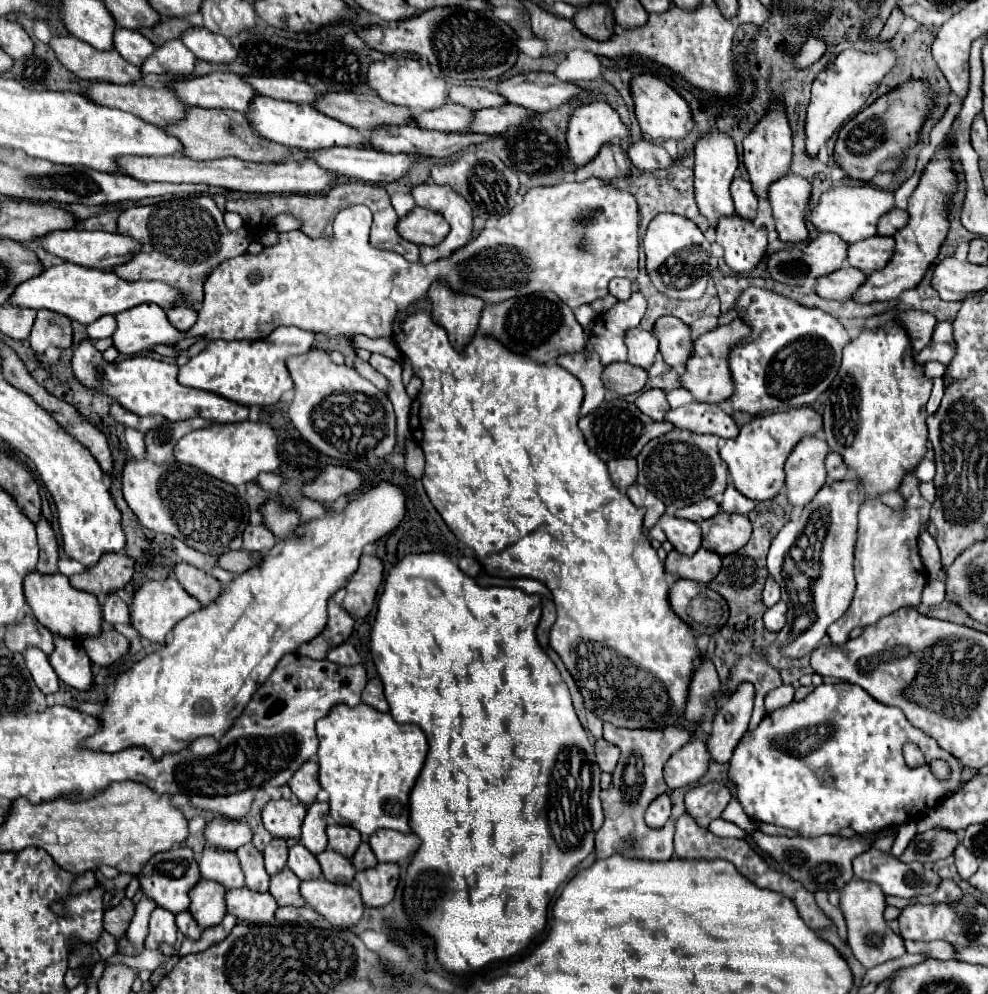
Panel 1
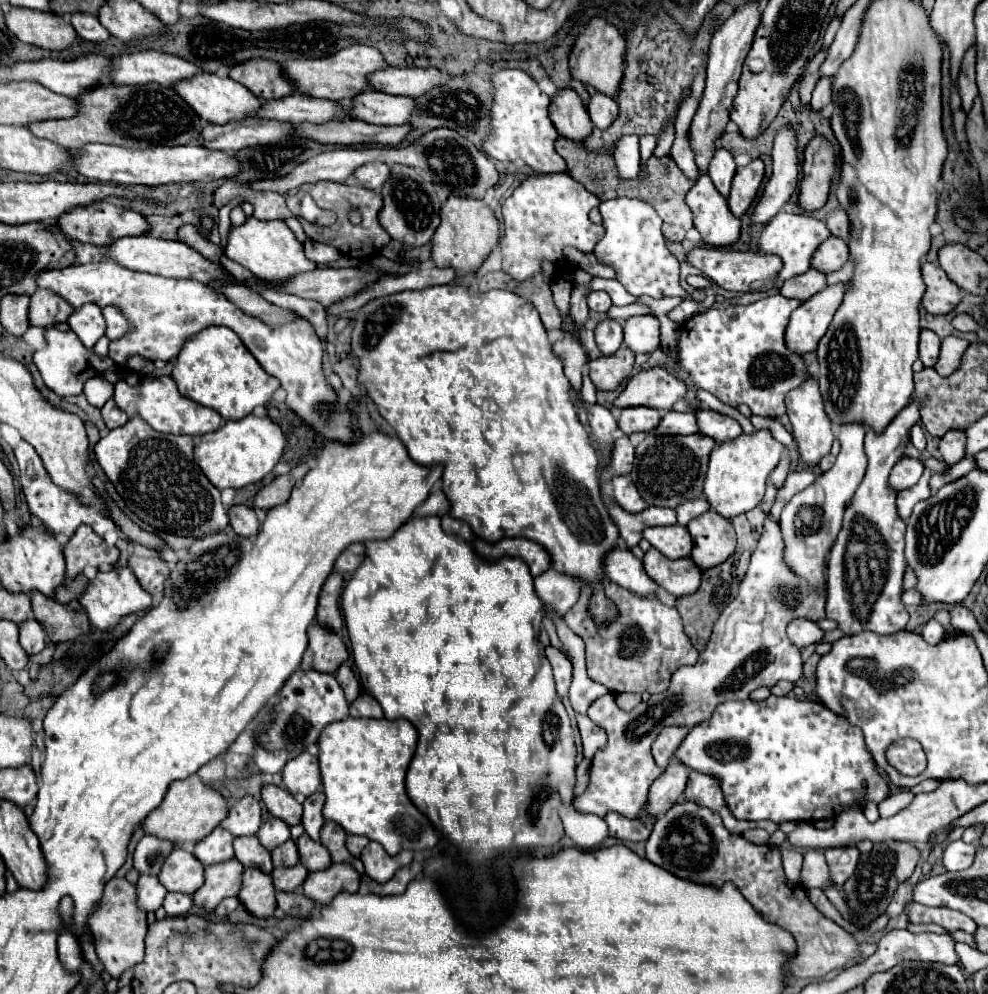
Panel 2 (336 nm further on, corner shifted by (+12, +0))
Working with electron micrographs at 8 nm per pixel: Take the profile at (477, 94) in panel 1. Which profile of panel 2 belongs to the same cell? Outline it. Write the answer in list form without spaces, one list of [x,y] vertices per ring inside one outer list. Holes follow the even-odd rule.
[[[372,89],[352,99],[348,107],[352,107],[356,119],[362,119],[366,123],[376,123],[376,125],[408,123],[412,113],[416,111],[416,103],[412,97],[388,95]]]

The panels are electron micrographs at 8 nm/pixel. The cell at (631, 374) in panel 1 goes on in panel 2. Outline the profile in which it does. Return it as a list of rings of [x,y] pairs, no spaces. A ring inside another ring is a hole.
[[[620,347],[616,355],[598,357],[588,363],[590,379],[600,391],[614,391],[622,381],[626,381],[634,367],[634,353],[628,347]]]

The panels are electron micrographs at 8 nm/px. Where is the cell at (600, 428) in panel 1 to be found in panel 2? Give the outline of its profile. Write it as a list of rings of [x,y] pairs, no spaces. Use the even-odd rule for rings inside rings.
[[[666,411],[658,423],[658,427],[652,431],[652,435],[688,435],[696,433],[696,417],[694,413],[678,413],[678,411]]]

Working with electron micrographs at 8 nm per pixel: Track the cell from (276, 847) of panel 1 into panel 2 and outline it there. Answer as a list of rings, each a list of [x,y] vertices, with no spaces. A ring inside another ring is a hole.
[[[272,817],[258,829],[256,837],[258,837],[258,841],[262,843],[264,849],[272,851],[276,845],[282,845],[284,841],[290,839],[290,827],[282,819]]]

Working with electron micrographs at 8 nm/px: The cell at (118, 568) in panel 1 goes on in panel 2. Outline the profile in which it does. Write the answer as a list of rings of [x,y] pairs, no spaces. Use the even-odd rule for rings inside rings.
[[[82,525],[76,529],[72,539],[64,545],[64,557],[66,557],[66,577],[74,579],[88,565],[96,569],[114,565],[120,553],[116,547],[110,549],[106,541],[92,531],[92,527]]]

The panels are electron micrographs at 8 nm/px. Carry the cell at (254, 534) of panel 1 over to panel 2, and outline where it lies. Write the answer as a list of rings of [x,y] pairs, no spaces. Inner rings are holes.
[[[234,505],[234,507],[230,507],[228,515],[230,515],[230,525],[236,531],[236,535],[240,535],[240,537],[254,537],[258,533],[260,523],[256,519],[254,509],[244,507],[244,505]]]

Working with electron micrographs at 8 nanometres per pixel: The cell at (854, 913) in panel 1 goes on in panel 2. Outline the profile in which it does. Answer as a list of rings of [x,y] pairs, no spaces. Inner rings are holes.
[[[806,851],[804,853],[804,867],[802,867],[800,885],[804,889],[812,889],[812,887],[824,889],[824,887],[834,885],[830,871],[828,871],[828,863],[826,863],[822,851]]]

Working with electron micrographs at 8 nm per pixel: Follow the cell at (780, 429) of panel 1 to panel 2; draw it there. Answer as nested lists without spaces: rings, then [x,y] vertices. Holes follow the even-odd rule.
[[[760,429],[754,431],[752,435],[742,433],[740,437],[728,443],[716,445],[714,451],[710,453],[710,465],[704,481],[704,495],[712,509],[726,519],[732,519],[740,513],[754,509],[764,497],[766,477],[778,465],[782,453],[784,445],[774,439],[770,429]]]

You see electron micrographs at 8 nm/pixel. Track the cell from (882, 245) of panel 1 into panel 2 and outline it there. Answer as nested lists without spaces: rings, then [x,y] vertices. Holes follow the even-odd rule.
[[[828,237],[812,257],[812,267],[822,273],[838,271],[850,259],[848,243],[840,237]]]

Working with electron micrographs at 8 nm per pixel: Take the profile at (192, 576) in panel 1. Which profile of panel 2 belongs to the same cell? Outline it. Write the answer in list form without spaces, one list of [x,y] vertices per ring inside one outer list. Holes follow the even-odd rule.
[[[132,555],[130,569],[136,573],[140,585],[152,595],[162,593],[170,577],[168,563],[158,555]]]

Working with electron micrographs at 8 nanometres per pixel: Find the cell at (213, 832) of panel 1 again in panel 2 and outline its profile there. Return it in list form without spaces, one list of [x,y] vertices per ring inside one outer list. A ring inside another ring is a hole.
[[[246,795],[228,809],[228,815],[220,823],[220,827],[230,831],[234,837],[240,837],[240,835],[254,835],[260,829],[260,823],[262,823],[260,805],[254,797]]]

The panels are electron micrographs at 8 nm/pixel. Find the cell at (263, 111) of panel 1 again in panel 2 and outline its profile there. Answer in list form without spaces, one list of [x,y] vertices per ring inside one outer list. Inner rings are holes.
[[[206,73],[206,75],[198,75],[196,79],[186,79],[184,83],[176,83],[174,91],[184,97],[184,101],[208,123],[216,123],[216,125],[226,125],[232,121],[244,121],[250,117],[256,117],[258,111],[262,109],[262,101],[252,95],[246,87],[240,87],[240,83],[234,83],[234,79],[226,77],[220,79],[214,73]]]

